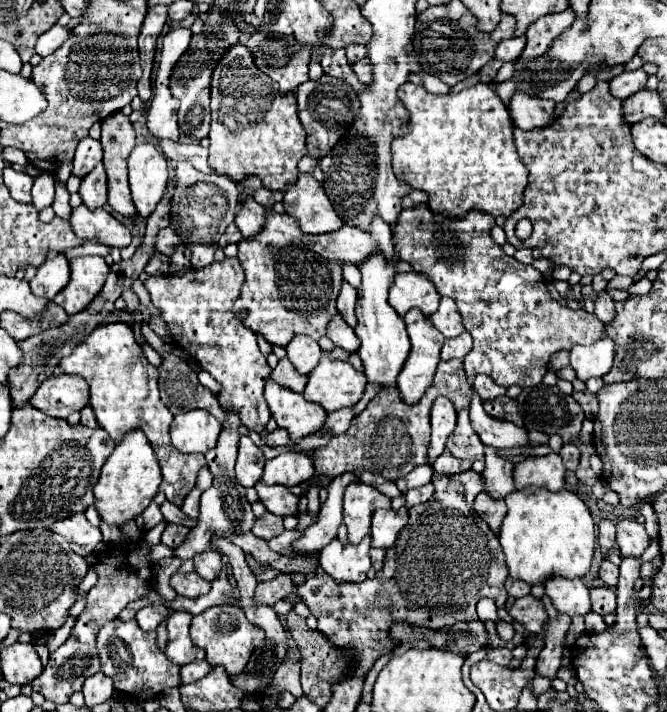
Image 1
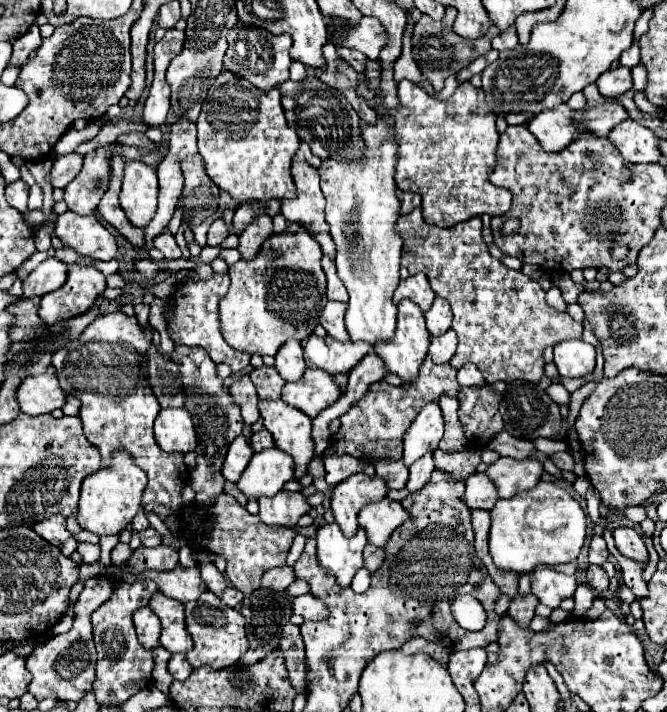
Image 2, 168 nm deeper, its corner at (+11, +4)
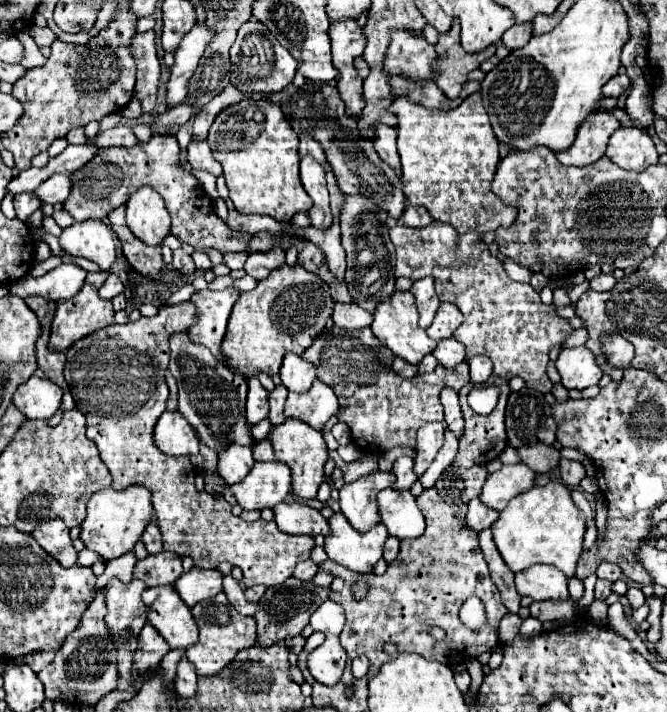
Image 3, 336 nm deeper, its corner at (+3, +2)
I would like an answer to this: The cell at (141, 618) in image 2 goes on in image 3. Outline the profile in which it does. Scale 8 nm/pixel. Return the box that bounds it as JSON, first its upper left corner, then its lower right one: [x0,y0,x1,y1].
[133,623,169,673]

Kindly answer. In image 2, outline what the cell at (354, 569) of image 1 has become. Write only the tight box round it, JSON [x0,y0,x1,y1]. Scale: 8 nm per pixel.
[317,523,365,587]

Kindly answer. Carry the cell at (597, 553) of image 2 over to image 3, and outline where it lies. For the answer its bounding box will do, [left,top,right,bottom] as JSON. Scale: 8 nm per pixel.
[595,563,623,581]

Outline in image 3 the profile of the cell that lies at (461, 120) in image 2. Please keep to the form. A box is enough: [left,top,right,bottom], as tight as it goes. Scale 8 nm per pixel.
[389,93,517,233]

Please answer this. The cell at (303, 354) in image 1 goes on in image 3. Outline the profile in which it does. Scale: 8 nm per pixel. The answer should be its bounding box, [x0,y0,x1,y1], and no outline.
[281,353,315,393]

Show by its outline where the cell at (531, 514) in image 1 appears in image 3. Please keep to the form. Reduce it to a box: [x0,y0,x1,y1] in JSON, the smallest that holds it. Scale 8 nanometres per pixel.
[491,483,587,577]

